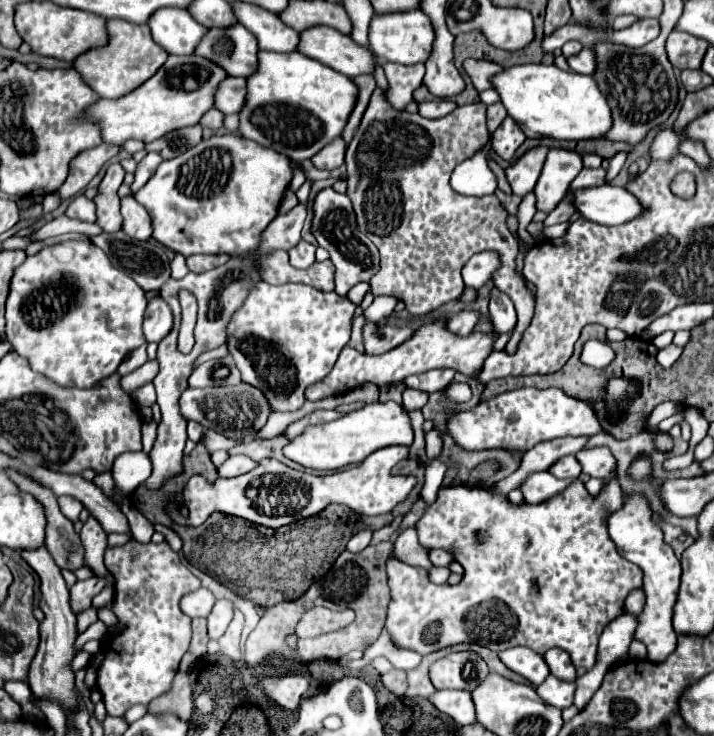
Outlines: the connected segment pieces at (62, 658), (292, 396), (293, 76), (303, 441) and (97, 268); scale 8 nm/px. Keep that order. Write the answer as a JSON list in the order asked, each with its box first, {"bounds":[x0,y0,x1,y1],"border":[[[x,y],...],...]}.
[{"bounds":[22,547,78,715],"border":[[[40,547],[36,551],[22,551],[22,557],[40,575],[40,581],[42,581],[40,583],[40,591],[42,591],[40,609],[46,615],[46,619],[40,623],[40,635],[42,637],[40,637],[38,653],[30,665],[28,683],[30,683],[32,693],[38,699],[54,701],[60,705],[60,709],[66,715],[70,715],[72,711],[78,709],[78,689],[74,685],[74,671],[70,667],[70,663],[76,655],[74,641],[78,637],[78,631],[76,631],[76,613],[70,609],[70,591],[68,591],[66,581],[60,573],[60,567],[54,563],[54,559],[46,547]]]},{"bounds":[228,281,356,413],"border":[[[260,281],[250,291],[246,303],[234,313],[228,325],[228,349],[242,373],[242,381],[260,389],[274,413],[298,411],[306,401],[306,387],[318,383],[332,371],[342,347],[348,343],[354,309],[356,305],[350,299],[338,297],[336,293],[324,293],[302,283],[286,283],[276,287]]]},{"bounds":[240,53,358,161],"border":[[[258,53],[258,71],[248,79],[248,97],[246,105],[240,111],[240,135],[260,143],[262,147],[274,149],[294,161],[310,159],[324,145],[342,135],[346,121],[358,101],[358,87],[352,79],[342,77],[342,73],[314,61],[302,53]]]},{"bounds":[284,401,414,471],"border":[[[378,401],[358,411],[352,411],[338,421],[308,427],[302,435],[292,439],[284,447],[284,455],[308,469],[336,471],[346,465],[362,463],[370,453],[378,451],[380,447],[412,445],[412,441],[414,441],[414,429],[408,411],[394,401],[386,401],[386,403]]]},{"bounds":[6,241,148,389],"border":[[[64,241],[64,243],[58,243],[58,245],[44,247],[36,255],[28,255],[26,261],[14,271],[14,277],[12,277],[12,283],[10,283],[10,293],[8,293],[8,299],[6,299],[6,339],[12,343],[12,349],[16,353],[20,353],[22,357],[26,357],[30,361],[30,367],[34,371],[46,375],[54,383],[58,383],[62,387],[80,387],[80,389],[94,387],[98,381],[102,381],[102,379],[110,377],[112,373],[116,373],[118,365],[124,361],[124,357],[130,351],[134,351],[136,347],[146,343],[144,333],[142,333],[142,321],[144,321],[146,303],[148,303],[146,295],[136,285],[136,281],[132,277],[128,277],[126,273],[122,273],[120,269],[116,269],[102,249],[98,249],[90,241]]]}]

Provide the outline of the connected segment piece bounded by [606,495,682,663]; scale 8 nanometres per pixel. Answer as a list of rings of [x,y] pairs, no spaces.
[[[636,495],[636,497],[626,497],[626,503],[622,509],[610,513],[606,517],[608,525],[608,535],[616,543],[618,553],[636,563],[644,571],[644,593],[646,593],[646,605],[644,611],[638,615],[638,627],[634,639],[642,641],[648,647],[648,659],[654,663],[662,663],[670,653],[676,649],[676,633],[672,629],[672,615],[674,615],[674,605],[678,599],[678,589],[680,589],[680,561],[676,559],[672,547],[662,541],[662,531],[660,527],[652,521],[652,511],[648,503]]]

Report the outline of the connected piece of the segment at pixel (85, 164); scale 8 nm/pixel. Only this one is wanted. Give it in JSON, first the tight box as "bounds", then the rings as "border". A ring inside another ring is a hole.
{"bounds":[58,145,120,199],"border":[[[98,145],[90,151],[84,151],[76,157],[76,161],[70,163],[70,175],[68,179],[64,181],[64,185],[58,189],[58,195],[62,199],[70,199],[74,197],[78,191],[82,191],[90,181],[92,177],[100,171],[100,167],[112,159],[116,153],[120,151],[118,145]]]}

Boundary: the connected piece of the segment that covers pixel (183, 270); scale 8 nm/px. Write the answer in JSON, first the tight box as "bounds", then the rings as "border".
{"bounds":[172,255,188,279],"border":[[[176,255],[172,261],[172,277],[174,279],[182,279],[188,273],[188,265],[186,265],[186,257],[184,255]]]}

